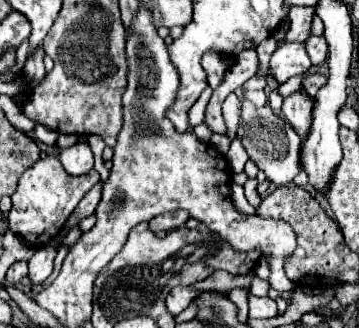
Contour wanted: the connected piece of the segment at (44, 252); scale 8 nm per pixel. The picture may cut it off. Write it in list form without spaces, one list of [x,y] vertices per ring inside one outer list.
[[[52,239],[50,243],[46,243],[46,247],[40,247],[32,255],[32,259],[28,261],[28,269],[30,269],[28,277],[32,279],[34,287],[40,287],[40,283],[50,277],[52,267],[54,267],[54,257],[58,253],[58,247],[60,247],[60,243],[56,239]]]

